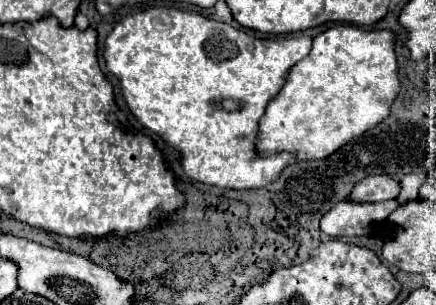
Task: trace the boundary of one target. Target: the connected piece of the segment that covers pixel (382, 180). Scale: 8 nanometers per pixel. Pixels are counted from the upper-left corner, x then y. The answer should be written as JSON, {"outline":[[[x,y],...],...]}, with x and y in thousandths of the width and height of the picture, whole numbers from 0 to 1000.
{"outline":[[[862,570],[862,577],[844,577],[817,603],[803,636],[803,656],[881,662],[881,656],[904,656],[913,636],[917,636],[913,590],[890,584],[890,570]]]}

